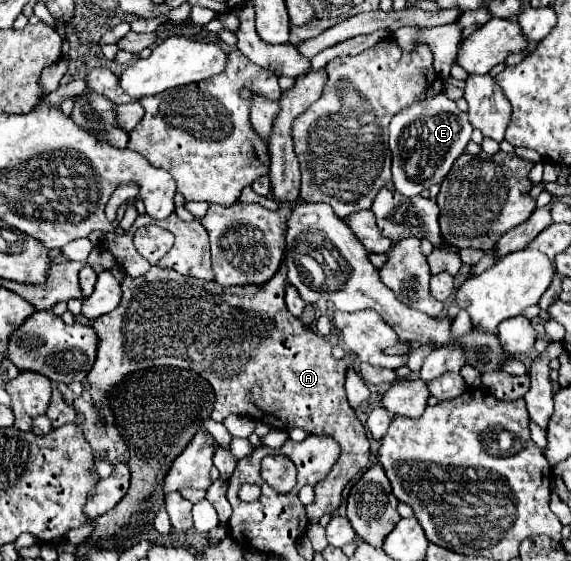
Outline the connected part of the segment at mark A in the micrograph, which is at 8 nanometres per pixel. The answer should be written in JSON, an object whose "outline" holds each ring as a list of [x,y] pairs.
{"outline":[[[156,265],[142,277],[126,275],[122,281],[120,305],[112,313],[106,313],[92,323],[98,337],[98,351],[96,363],[84,381],[84,389],[102,405],[104,413],[100,417],[106,423],[114,423],[110,417],[110,405],[106,403],[106,395],[110,395],[110,387],[114,387],[114,383],[120,383],[126,375],[130,375],[130,371],[140,371],[146,367],[182,367],[196,371],[214,387],[216,405],[210,417],[216,421],[224,421],[230,413],[236,413],[274,429],[288,431],[300,427],[308,433],[332,435],[340,443],[342,455],[332,467],[330,475],[314,487],[316,499],[306,507],[308,519],[316,523],[326,511],[338,509],[346,483],[354,475],[368,469],[370,443],[362,423],[346,399],[344,379],[348,365],[332,357],[332,343],[326,337],[316,335],[312,329],[304,327],[300,319],[286,313],[284,289],[286,265],[282,265],[282,271],[278,271],[278,275],[270,279],[266,287],[222,287],[216,281],[200,281]]]}

